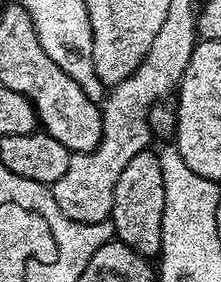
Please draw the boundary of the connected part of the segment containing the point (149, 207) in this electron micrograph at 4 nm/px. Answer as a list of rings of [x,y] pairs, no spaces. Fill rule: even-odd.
[[[149,149],[138,153],[134,161],[130,161],[126,169],[122,169],[122,177],[118,177],[118,185],[114,185],[110,216],[110,221],[116,230],[115,238],[145,257],[156,257],[160,254],[162,213],[166,201],[160,155],[154,151]]]

